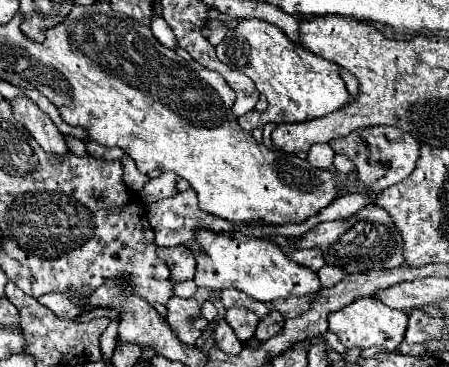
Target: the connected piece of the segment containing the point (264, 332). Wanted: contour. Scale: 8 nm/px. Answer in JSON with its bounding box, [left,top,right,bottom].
[254,309,286,341]

